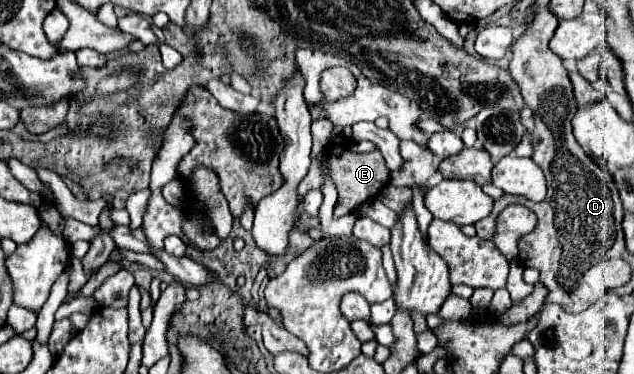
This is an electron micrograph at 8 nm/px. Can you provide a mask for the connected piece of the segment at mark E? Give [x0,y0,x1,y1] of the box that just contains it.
[328,146,390,218]

